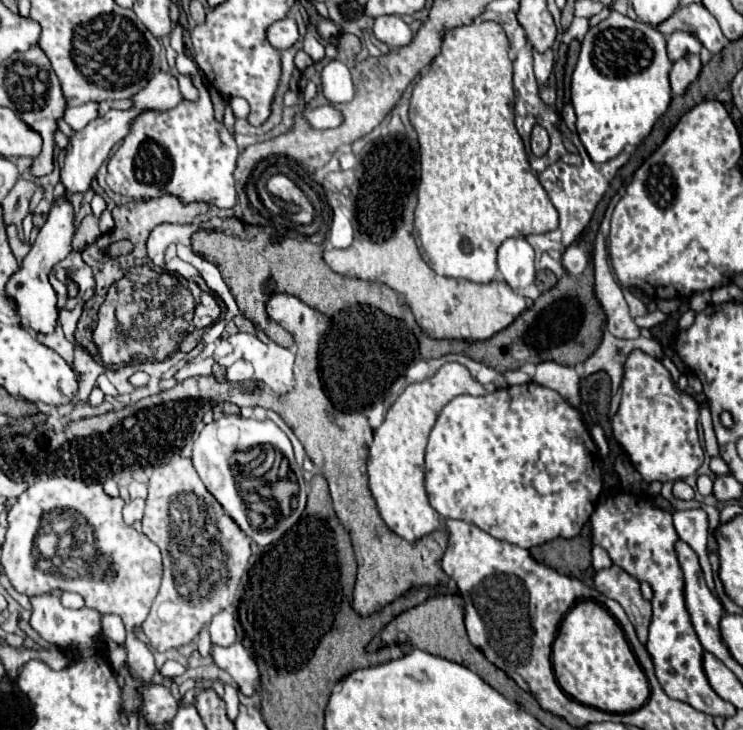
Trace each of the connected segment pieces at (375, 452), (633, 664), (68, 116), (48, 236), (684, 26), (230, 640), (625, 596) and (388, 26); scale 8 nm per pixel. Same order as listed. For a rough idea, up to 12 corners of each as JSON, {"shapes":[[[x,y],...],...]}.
{"shapes":[[[465,366],[409,384],[375,430],[368,486],[385,524],[415,542],[439,528],[425,446],[443,406],[483,396]],[[577,602],[553,642],[567,696],[625,714],[649,682],[613,614]],[[99,104],[67,108],[65,122],[81,130],[99,116]],[[69,194],[49,208],[21,270],[7,290],[21,324],[49,334],[57,326],[49,272],[71,252]],[[697,4],[679,8],[657,30],[685,30],[717,54],[727,40],[715,16]],[[227,610],[209,624],[215,646],[237,642],[235,618]],[[619,566],[595,574],[595,588],[617,600],[645,646],[651,602]],[[377,16],[373,34],[389,48],[407,46],[413,30],[401,16]]]}

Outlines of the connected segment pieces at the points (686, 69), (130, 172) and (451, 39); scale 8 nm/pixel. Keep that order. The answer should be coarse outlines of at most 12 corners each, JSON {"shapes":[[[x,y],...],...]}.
{"shapes":[[[699,56],[677,60],[669,72],[673,94],[683,94],[699,76]],[[197,102],[143,110],[107,164],[133,200],[235,206],[237,144]],[[497,22],[445,34],[413,88],[413,236],[489,284],[559,214],[513,122]]]}

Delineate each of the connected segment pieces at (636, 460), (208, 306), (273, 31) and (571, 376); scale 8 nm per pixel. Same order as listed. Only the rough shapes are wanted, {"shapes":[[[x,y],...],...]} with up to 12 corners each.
{"shapes":[[[631,352],[613,436],[645,482],[675,482],[703,464],[691,394]],[[187,282],[195,298],[195,318],[187,332],[211,326],[221,306],[197,284]],[[287,16],[267,30],[269,44],[277,50],[299,40],[295,20]],[[557,362],[537,364],[533,380],[581,404],[581,374]]]}

